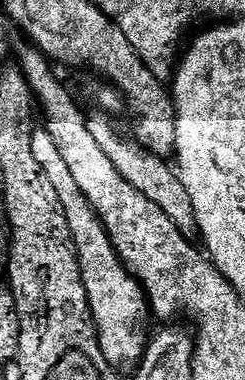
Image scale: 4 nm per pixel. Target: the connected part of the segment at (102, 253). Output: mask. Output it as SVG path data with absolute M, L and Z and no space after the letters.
M34 128L31 148L35 150L35 159L43 162L57 192L57 200L64 205L69 215L73 242L77 245L78 253L81 254L83 287L87 287L89 306L93 312L93 321L97 325L99 347L103 355L113 363L116 362L117 353L140 354L147 344L145 313L147 317L150 312L144 289L121 262L121 257L115 251L103 223L97 217L97 212L89 206L83 191L79 191L79 183L75 183L75 175L71 175L71 167L67 167L67 159L61 157L59 147L49 134L48 128Z

